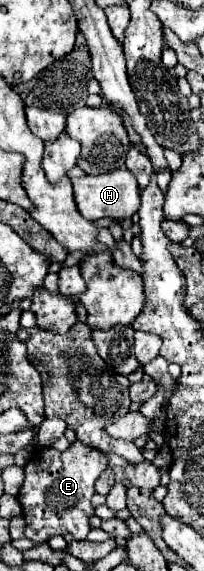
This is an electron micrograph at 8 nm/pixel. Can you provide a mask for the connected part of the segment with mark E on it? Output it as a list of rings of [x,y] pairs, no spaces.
[[[75,441],[65,451],[57,451],[53,447],[41,449],[39,455],[31,457],[29,463],[23,467],[25,481],[19,491],[19,503],[23,507],[23,519],[25,519],[25,537],[35,543],[47,543],[55,535],[73,535],[75,539],[85,539],[89,533],[89,517],[95,513],[91,505],[91,497],[95,495],[95,481],[97,477],[107,469],[107,455],[99,449],[91,449],[89,445],[83,445],[81,441]]]

